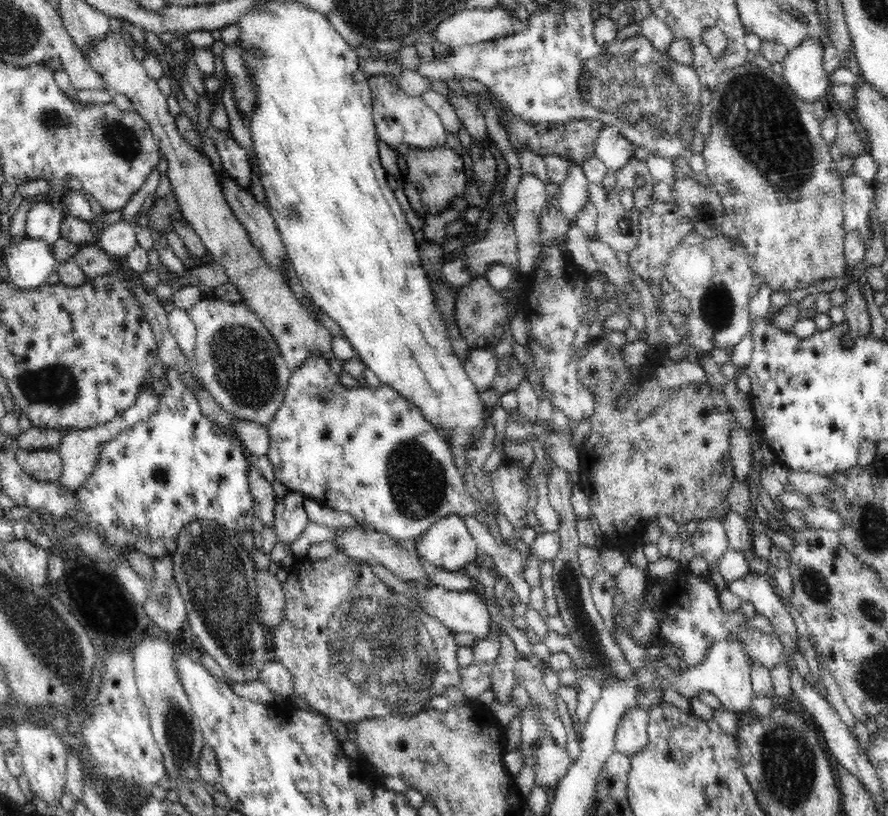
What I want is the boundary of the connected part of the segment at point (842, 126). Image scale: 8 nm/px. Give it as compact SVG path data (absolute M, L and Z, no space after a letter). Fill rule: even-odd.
M838 112L835 117L838 120L838 136L830 145L831 157L834 158L836 172L844 178L854 173L854 162L856 158L863 156L866 146L862 144L862 138L846 112Z

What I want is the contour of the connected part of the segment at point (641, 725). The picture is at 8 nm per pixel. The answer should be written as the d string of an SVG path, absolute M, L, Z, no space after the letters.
M629 707L620 718L615 738L615 752L631 756L646 746L648 739L647 709Z

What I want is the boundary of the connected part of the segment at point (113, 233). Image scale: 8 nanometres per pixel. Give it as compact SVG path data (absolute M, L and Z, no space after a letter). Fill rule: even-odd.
M126 221L109 224L97 236L96 244L113 259L125 257L138 244L134 225Z

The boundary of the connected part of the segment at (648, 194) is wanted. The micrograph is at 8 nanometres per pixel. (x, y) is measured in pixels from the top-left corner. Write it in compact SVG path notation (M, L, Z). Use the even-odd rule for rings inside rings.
M593 152L582 162L581 166L587 178L589 198L598 211L597 238L609 244L616 254L618 252L631 253L637 246L640 234L639 218L641 212L644 207L648 207L656 201L652 198L656 182L652 178L647 163L633 156L624 166L610 172L609 168ZM624 189L630 189L634 193L631 210L626 210L620 203L620 192ZM622 218L629 218L632 222L632 233L629 235L622 235L620 229L618 229L618 221Z

